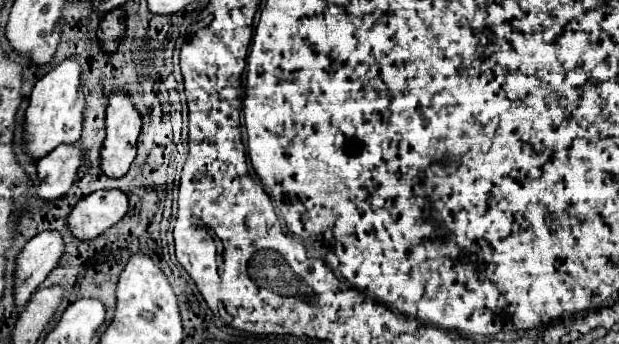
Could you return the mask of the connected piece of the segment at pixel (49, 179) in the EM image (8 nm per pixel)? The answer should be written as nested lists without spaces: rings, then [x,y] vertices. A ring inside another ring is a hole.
[[[78,144],[58,146],[48,156],[44,156],[36,164],[40,180],[36,196],[42,202],[52,202],[64,196],[76,180],[80,162],[82,162],[82,150],[78,148]]]

